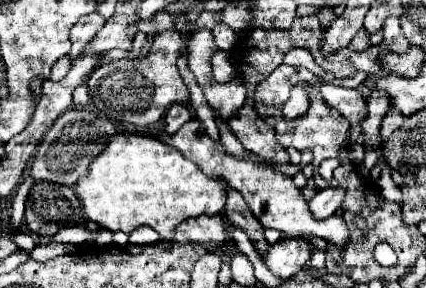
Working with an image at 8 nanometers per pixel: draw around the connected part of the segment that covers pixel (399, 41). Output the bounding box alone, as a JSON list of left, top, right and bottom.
[382,17,410,53]

